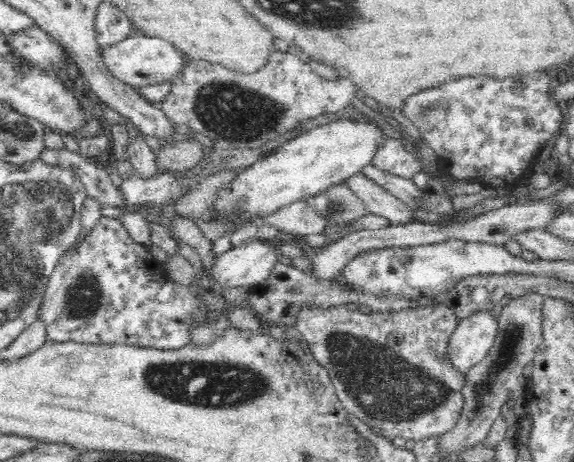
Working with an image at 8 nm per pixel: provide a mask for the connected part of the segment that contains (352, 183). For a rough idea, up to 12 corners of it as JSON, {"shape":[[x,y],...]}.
{"shape":[[362,173],[341,182],[367,212],[390,224],[413,222],[413,209]]}

